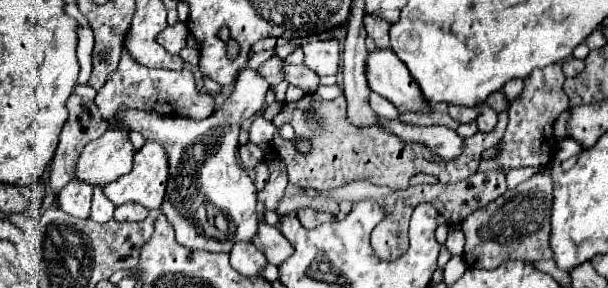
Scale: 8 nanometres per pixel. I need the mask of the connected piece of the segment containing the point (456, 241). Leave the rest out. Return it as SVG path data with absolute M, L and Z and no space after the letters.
M452 226L448 232L448 240L446 240L446 248L450 250L450 254L462 254L464 248L464 234L460 226Z

